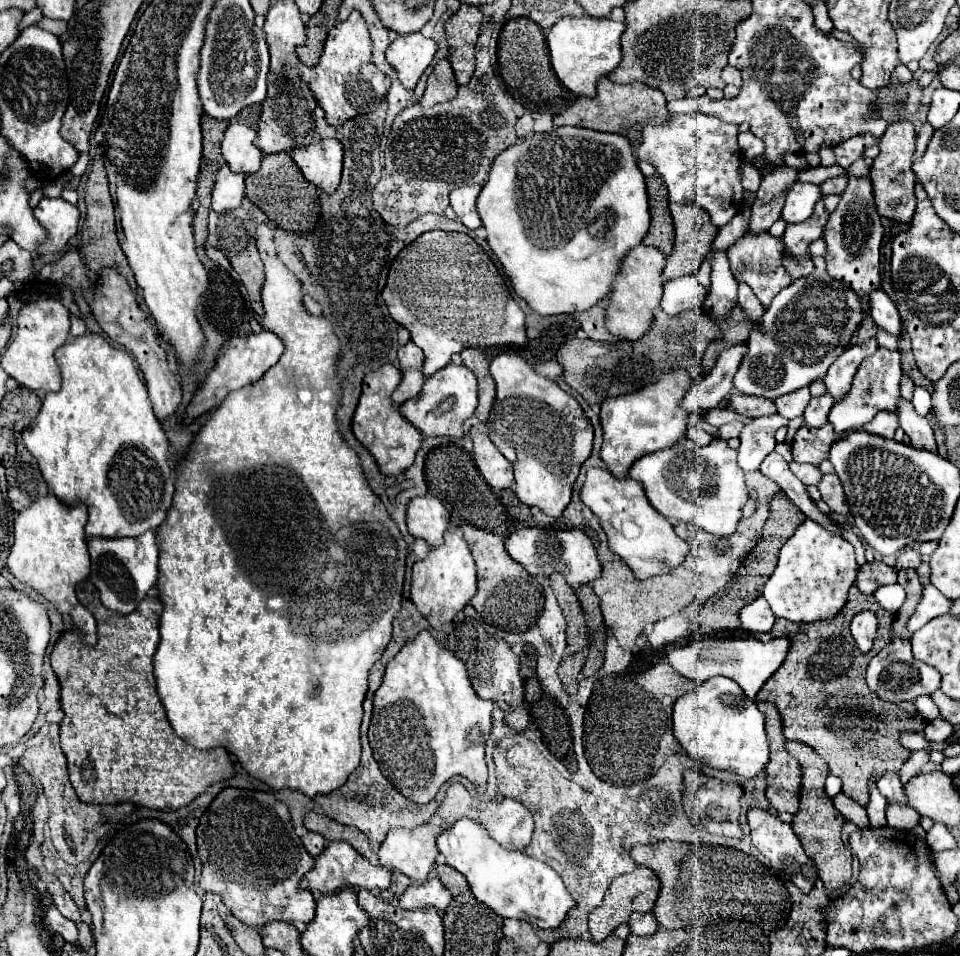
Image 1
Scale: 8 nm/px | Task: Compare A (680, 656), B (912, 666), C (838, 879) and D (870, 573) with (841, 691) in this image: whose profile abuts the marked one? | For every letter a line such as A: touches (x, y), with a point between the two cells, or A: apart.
A: touches (780, 664)
B: touches (874, 691)
C: touches (814, 751)
D: touches (861, 591)

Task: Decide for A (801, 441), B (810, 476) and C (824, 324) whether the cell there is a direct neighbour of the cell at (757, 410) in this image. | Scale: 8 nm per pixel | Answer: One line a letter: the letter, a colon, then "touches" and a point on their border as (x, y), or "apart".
A: apart
B: apart
C: touches (753, 395)

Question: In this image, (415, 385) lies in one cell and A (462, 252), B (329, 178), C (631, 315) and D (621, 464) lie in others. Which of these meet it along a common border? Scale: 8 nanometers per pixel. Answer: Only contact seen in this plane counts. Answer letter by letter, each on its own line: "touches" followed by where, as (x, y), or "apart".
A: touches (422, 356)
B: apart
C: apart
D: apart

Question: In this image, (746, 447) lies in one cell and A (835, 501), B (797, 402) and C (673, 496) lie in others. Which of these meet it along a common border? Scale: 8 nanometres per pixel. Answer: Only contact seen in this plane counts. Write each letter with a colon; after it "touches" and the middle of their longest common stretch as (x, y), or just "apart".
A: apart
B: touches (782, 416)
C: touches (737, 462)

